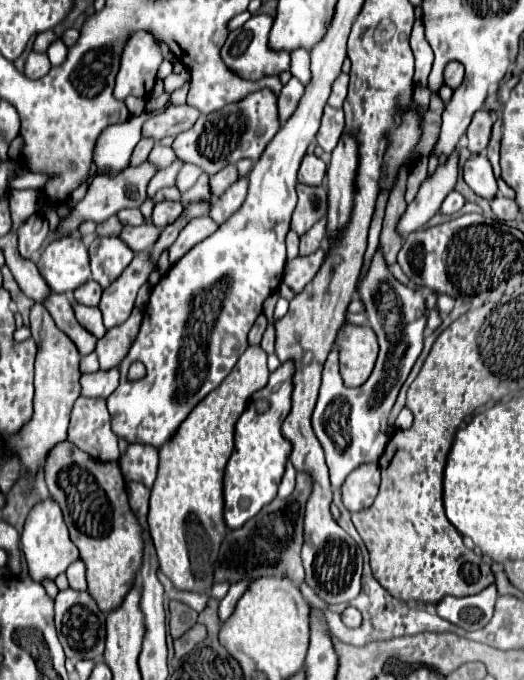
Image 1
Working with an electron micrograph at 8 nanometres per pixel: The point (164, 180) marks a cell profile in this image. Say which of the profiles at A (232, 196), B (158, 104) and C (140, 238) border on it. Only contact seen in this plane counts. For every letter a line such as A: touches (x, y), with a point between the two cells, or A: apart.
A: apart
B: apart
C: apart

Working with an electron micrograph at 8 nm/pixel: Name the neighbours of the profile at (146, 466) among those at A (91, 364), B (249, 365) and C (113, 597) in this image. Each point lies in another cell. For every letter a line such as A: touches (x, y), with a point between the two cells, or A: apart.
A: apart
B: touches (157, 468)
C: touches (121, 471)

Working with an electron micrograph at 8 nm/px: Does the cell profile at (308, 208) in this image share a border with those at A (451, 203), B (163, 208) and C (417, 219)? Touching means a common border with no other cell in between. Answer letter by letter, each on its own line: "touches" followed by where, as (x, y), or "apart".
A: apart
B: apart
C: apart

